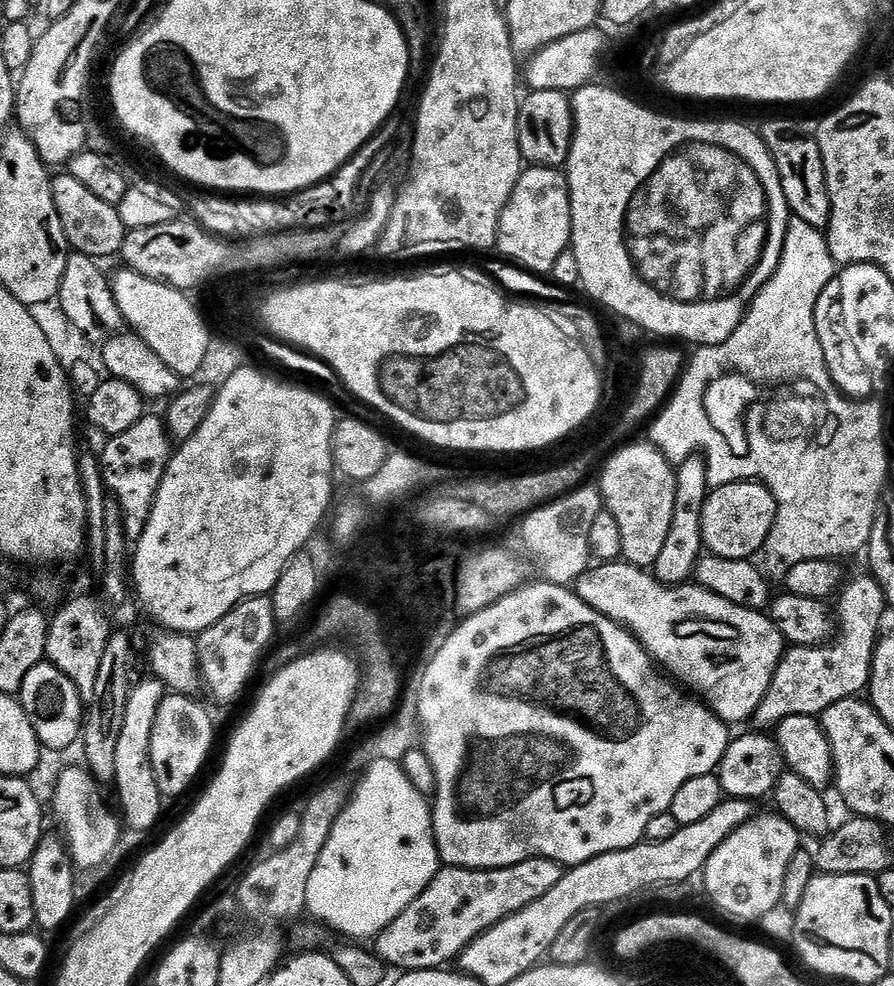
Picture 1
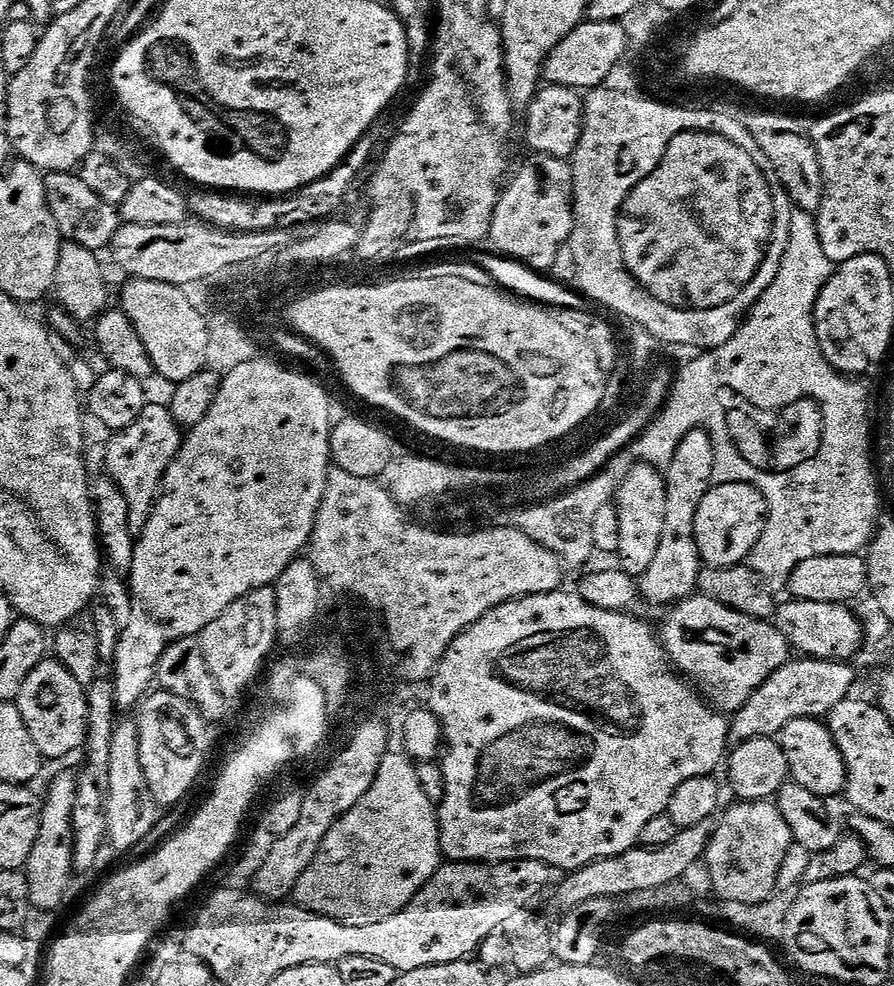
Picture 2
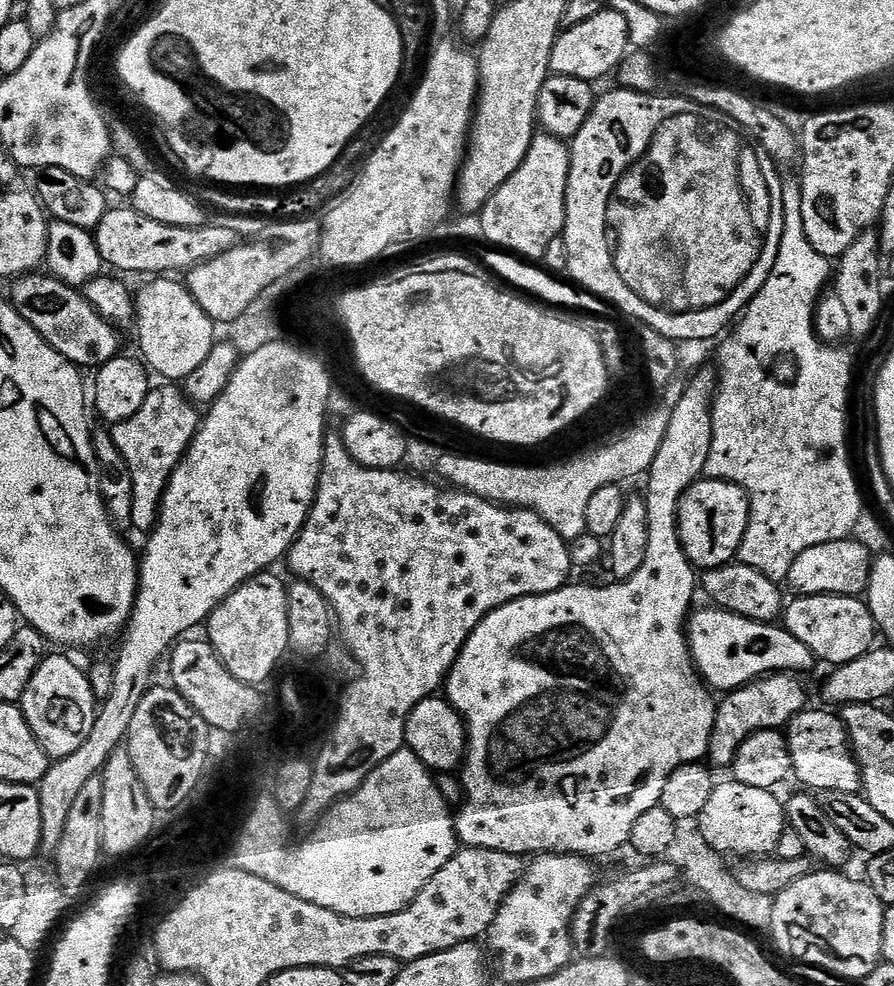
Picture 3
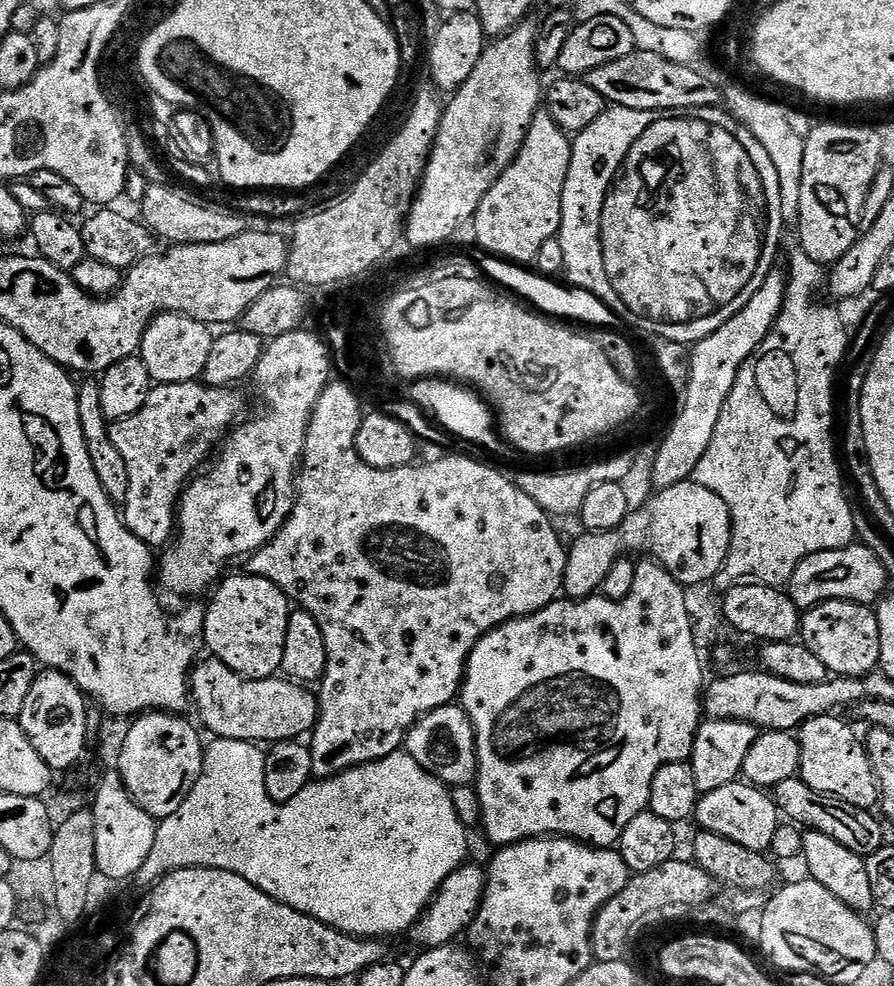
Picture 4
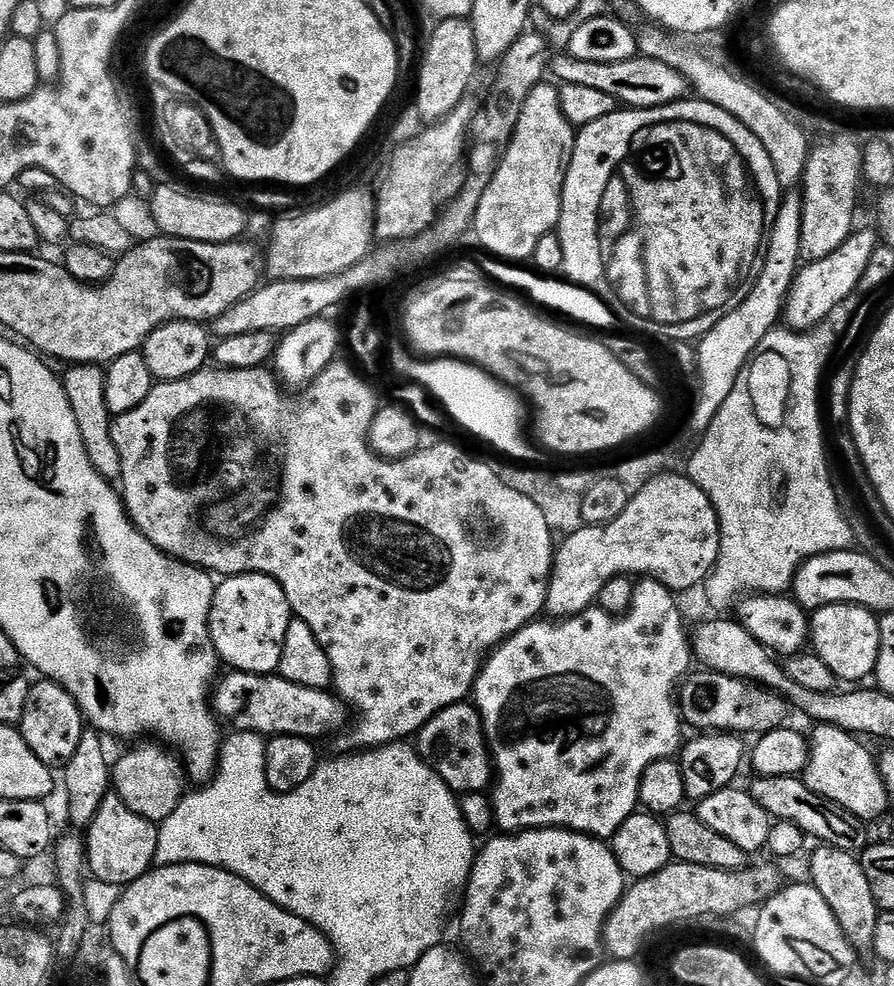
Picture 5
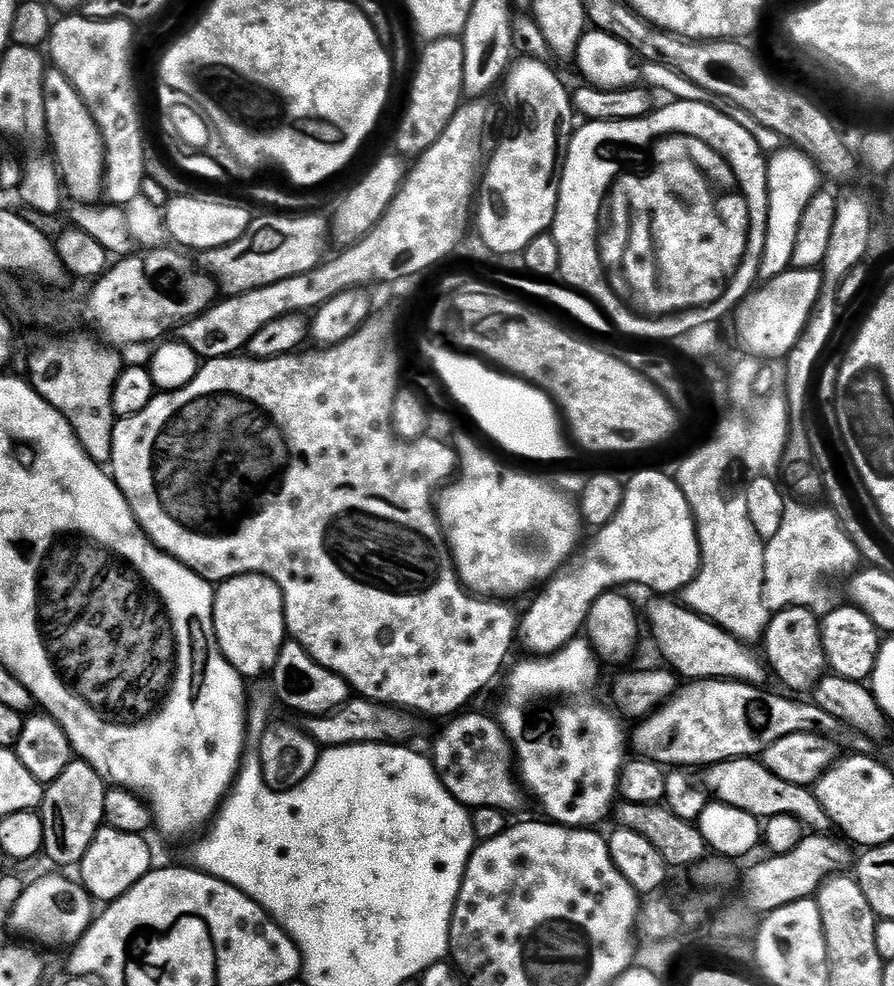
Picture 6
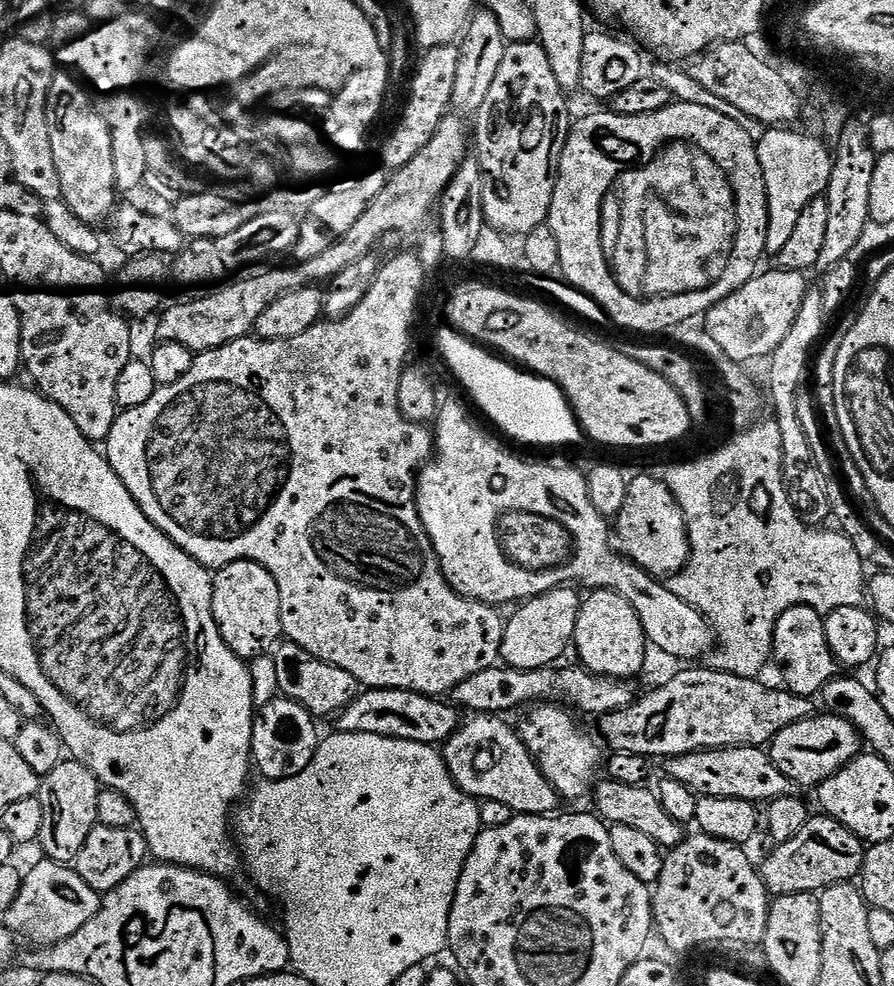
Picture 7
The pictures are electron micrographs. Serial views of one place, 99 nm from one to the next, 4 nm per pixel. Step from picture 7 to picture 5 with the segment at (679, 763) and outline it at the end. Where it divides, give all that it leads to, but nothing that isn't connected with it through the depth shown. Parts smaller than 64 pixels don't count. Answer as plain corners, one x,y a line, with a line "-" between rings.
757,775
756,781
750,785
750,791
758,806
766,810
768,815
776,820
794,822
804,832
805,837
812,836
824,846
831,846
838,850
846,850
853,854
863,853
869,843
865,821
859,820
850,810
814,794
805,786
803,779
795,776
762,776

